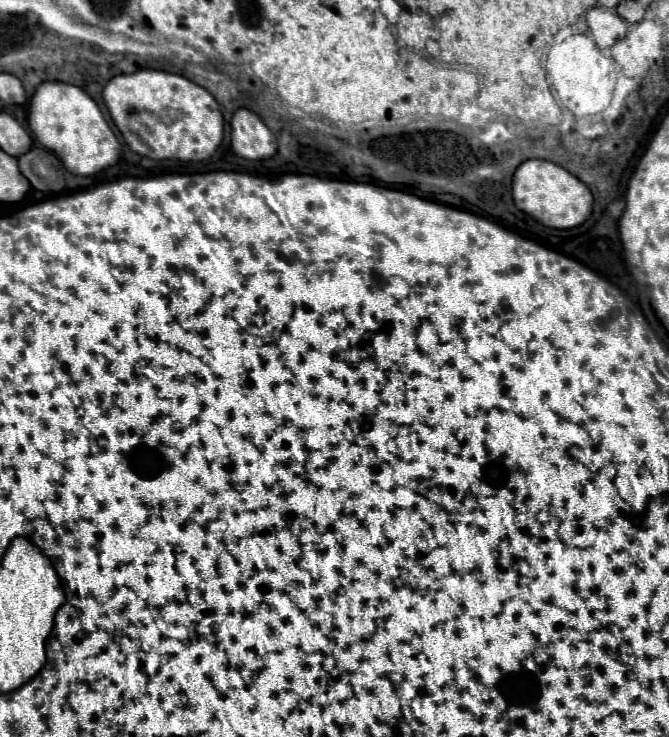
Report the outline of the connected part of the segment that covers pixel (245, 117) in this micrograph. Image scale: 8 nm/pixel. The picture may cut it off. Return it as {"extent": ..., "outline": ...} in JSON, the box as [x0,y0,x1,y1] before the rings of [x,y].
{"extent":[230,109,276,159],"outline":[[[238,109],[230,121],[232,125],[232,151],[244,159],[270,159],[276,153],[276,137],[248,109]]]}

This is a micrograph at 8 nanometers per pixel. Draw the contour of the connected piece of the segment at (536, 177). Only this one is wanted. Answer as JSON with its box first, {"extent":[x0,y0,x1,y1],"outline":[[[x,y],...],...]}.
{"extent":[512,159,594,229],"outline":[[[528,159],[514,171],[512,197],[520,211],[554,229],[572,229],[582,225],[590,217],[594,201],[590,189],[578,177],[546,159]]]}

